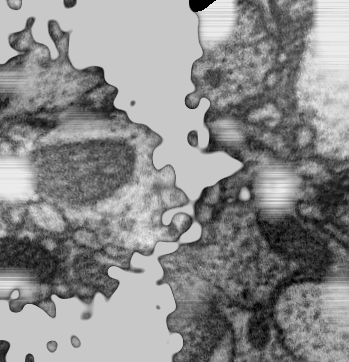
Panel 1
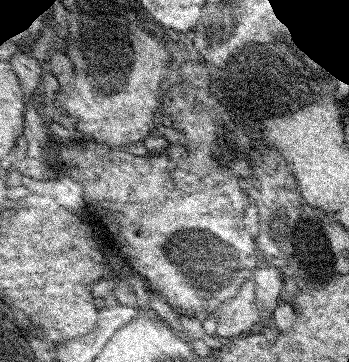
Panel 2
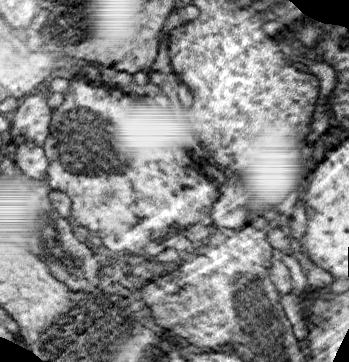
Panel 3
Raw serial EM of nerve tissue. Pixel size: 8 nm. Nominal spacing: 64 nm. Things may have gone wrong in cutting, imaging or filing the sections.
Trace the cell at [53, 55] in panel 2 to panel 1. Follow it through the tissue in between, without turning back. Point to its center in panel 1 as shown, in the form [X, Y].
[300, 190]

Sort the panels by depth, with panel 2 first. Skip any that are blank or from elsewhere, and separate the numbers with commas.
2, 3, 1

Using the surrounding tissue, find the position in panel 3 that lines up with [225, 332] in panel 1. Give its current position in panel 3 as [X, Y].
[119, 343]

